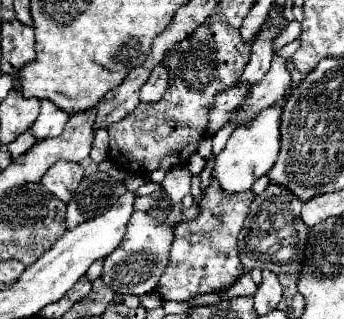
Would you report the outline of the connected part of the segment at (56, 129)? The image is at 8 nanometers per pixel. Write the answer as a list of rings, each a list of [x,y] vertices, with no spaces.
[[[43,100],[41,102],[41,112],[37,116],[37,120],[33,122],[33,126],[29,128],[29,132],[37,138],[43,140],[47,136],[59,136],[63,132],[63,126],[67,124],[69,114],[59,110],[53,102]]]

